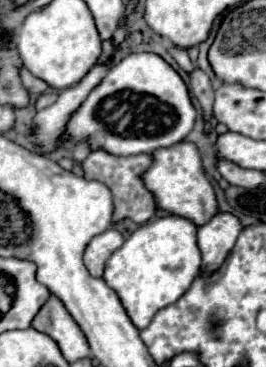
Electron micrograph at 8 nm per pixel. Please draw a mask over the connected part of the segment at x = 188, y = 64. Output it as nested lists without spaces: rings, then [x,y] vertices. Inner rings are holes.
[[[169,46],[169,54],[173,56],[173,60],[185,70],[185,72],[191,72],[195,68],[195,64],[189,60],[187,56],[187,50],[185,48],[177,48],[177,46]]]

